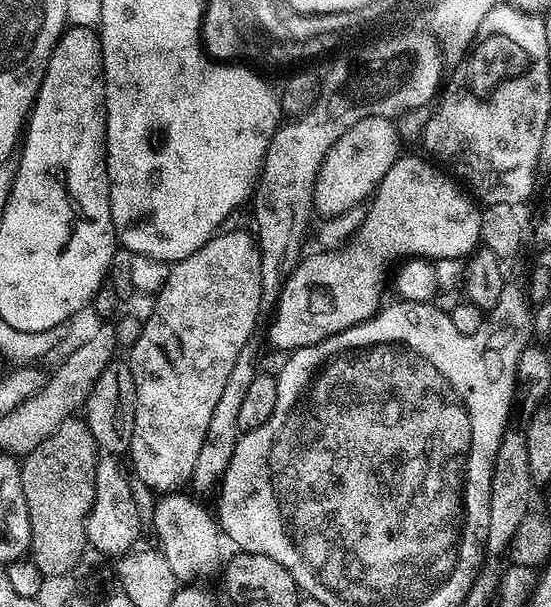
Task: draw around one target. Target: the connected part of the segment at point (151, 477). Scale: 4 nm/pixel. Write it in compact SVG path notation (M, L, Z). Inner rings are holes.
M220 231L211 237L207 243L201 245L189 258L176 260L170 265L167 281L163 284L163 289L159 292L159 297L155 300L155 305L151 308L151 313L147 316L147 321L143 324L143 329L139 332L139 337L135 340L135 345L131 348L129 363L131 373L135 379L135 421L133 422L133 442L129 459L135 467L134 479L144 484L147 488L159 492L155 494L175 494L179 488L190 485L191 476L194 474L194 466L197 465L197 456L201 451L201 442L205 442L205 434L209 430L209 418L213 418L213 410L221 398L221 390L225 390L225 382L229 382L229 374L233 370L233 362L248 347L251 335L255 332L255 323L261 317L261 258L259 257L259 245L256 237L247 232L227 232Z

